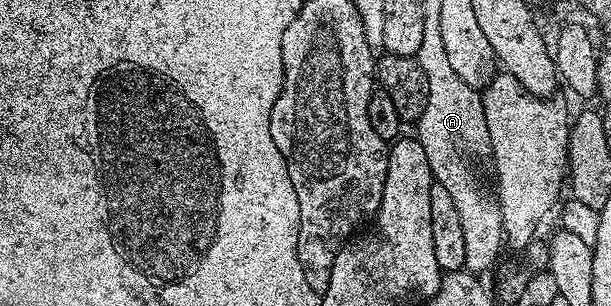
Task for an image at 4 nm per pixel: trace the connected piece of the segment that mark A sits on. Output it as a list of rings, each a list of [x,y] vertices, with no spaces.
[[[442,30],[438,31],[434,50],[426,50],[426,54],[417,54],[416,57],[421,70],[428,76],[428,104],[417,120],[416,137],[427,153],[428,166],[432,169],[435,182],[443,184],[455,201],[464,231],[464,268],[478,276],[495,264],[506,244],[500,207],[491,195],[486,194],[467,155],[472,148],[478,148],[481,144],[483,147],[487,139],[488,126],[482,94],[453,71]]]

